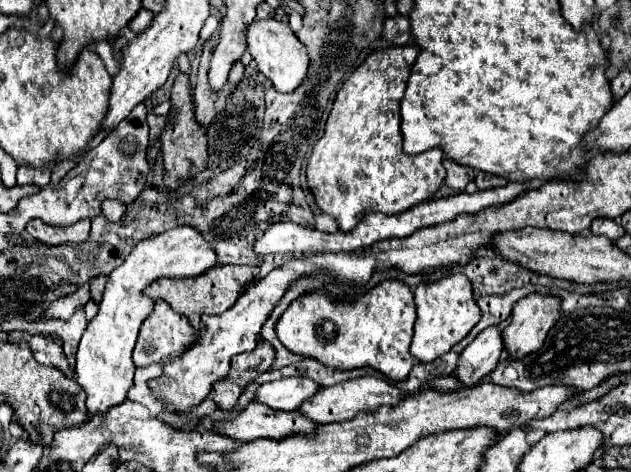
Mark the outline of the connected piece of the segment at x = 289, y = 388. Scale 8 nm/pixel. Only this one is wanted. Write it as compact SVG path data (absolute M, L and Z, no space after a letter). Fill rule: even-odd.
M303 376L281 378L275 382L265 382L257 388L255 400L273 410L297 410L301 402L311 398L319 390L319 384Z

